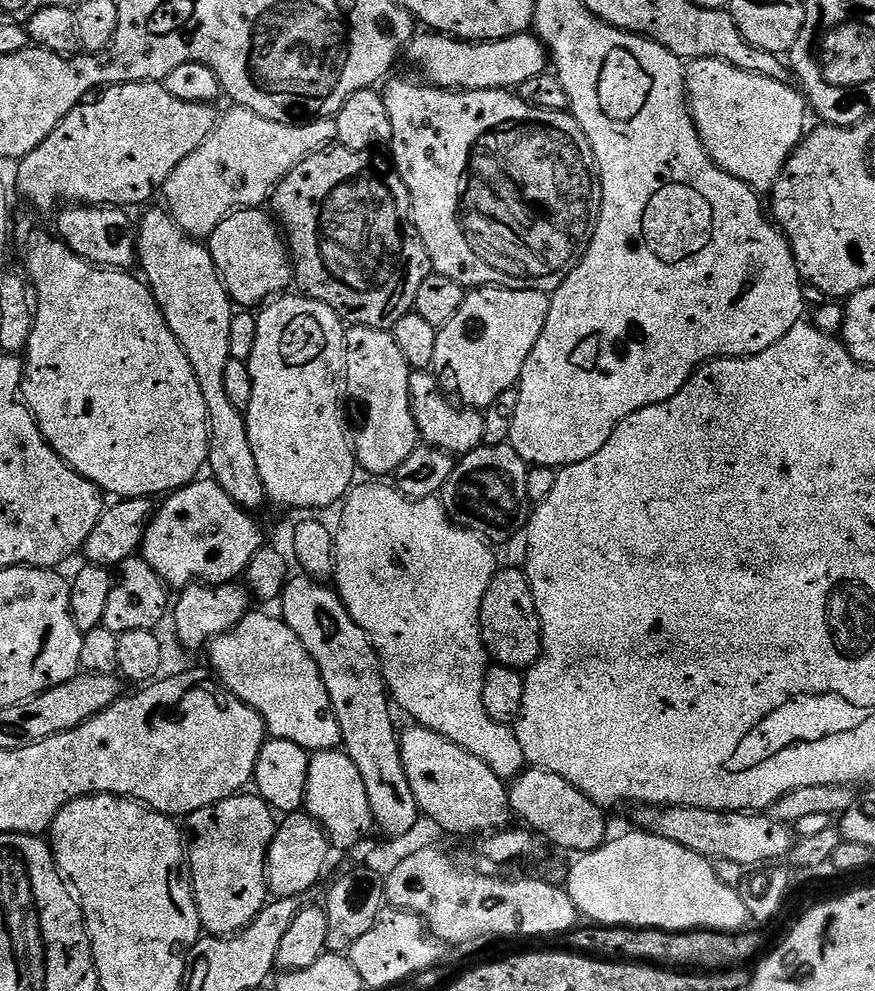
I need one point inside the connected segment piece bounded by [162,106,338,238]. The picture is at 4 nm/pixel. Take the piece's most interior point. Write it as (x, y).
(246, 156)

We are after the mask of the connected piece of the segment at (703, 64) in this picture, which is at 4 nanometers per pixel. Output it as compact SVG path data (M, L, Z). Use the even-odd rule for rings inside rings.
M694 60L686 68L688 103L702 146L723 172L746 182L758 194L771 193L784 163L806 135L806 97L790 85L746 74L721 60Z

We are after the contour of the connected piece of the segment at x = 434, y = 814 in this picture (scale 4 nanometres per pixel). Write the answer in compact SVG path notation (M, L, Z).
M411 727L400 732L400 757L421 813L427 819L429 816L442 831L456 836L507 829L510 805L505 781L500 780L486 762L478 762L474 754L442 738L442 734L434 734L429 728Z

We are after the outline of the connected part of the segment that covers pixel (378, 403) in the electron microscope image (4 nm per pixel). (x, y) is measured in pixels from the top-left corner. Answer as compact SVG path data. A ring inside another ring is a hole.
M355 326L349 327L344 337L343 364L344 372L348 375L348 392L364 407L364 425L361 426L360 433L357 436L355 433L354 436L357 465L372 475L369 477L391 477L421 443L420 431L414 422L410 406L410 374L413 369L408 367L406 358L402 358L402 350L398 350L398 342L394 342L391 332Z

